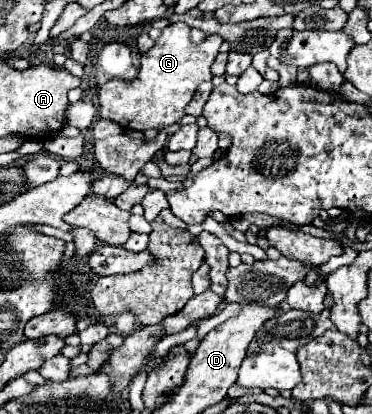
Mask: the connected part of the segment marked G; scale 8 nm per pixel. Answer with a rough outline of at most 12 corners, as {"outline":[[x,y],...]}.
{"outline":[[165,27],[135,81],[99,89],[99,117],[161,131],[213,79],[223,43]]}

